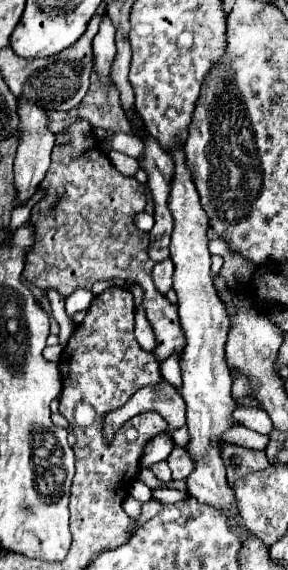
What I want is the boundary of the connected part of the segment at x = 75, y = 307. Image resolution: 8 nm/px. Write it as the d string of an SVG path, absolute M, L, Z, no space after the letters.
M76 289L70 297L66 297L66 313L68 313L72 325L76 325L74 323L74 313L80 311L82 307L90 307L92 299L94 299L94 295L88 289Z

